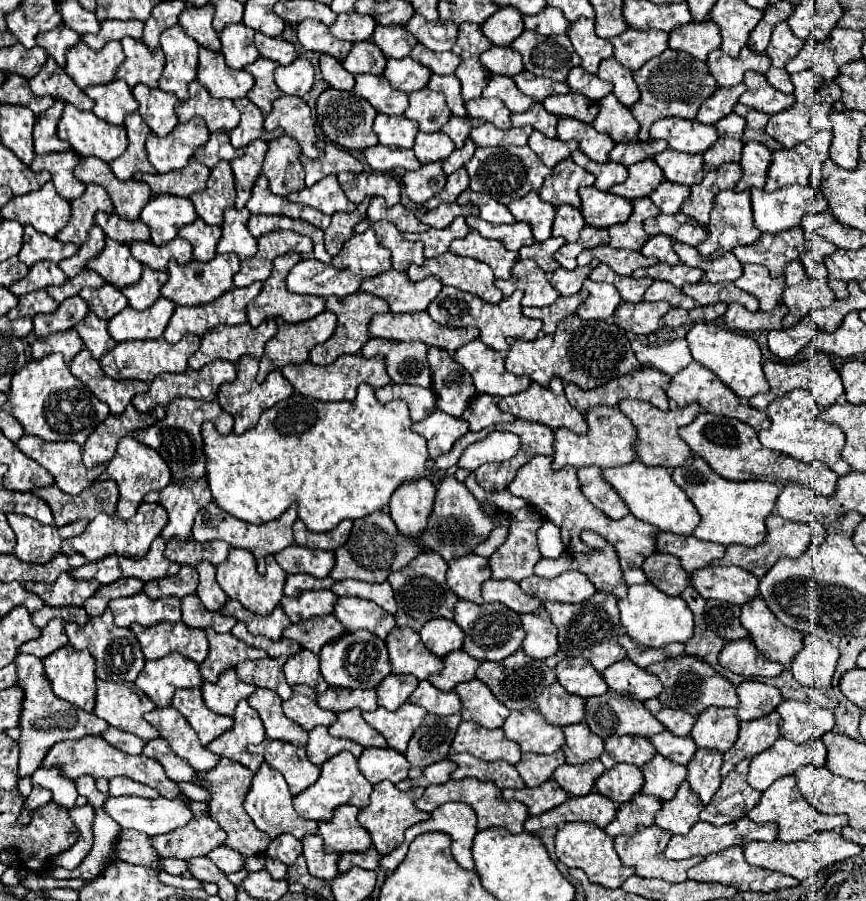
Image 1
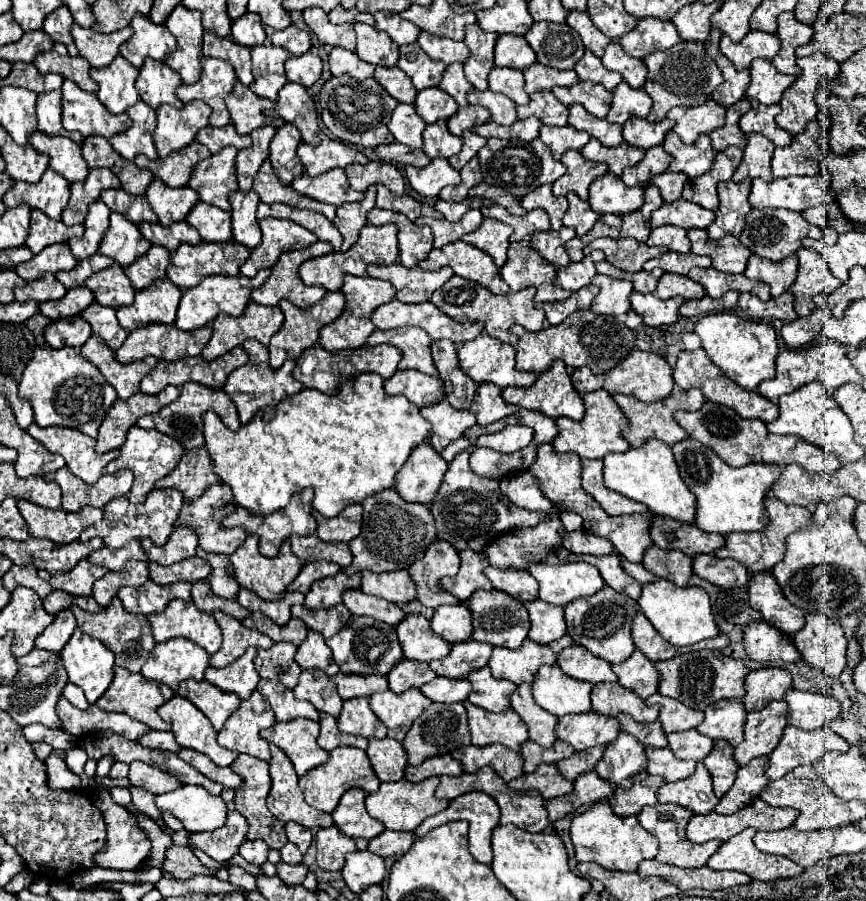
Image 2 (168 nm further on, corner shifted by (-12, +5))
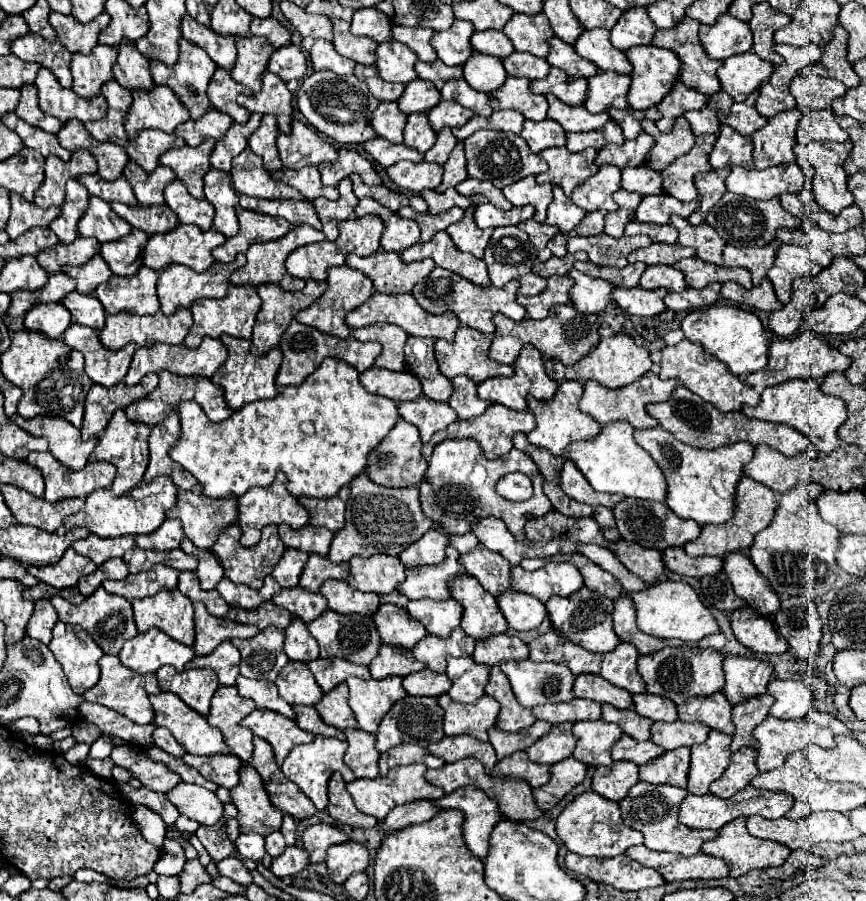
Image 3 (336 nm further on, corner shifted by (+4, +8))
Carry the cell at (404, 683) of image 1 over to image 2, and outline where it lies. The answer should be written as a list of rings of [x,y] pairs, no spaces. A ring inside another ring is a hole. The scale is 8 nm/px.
[[[406,658],[400,664],[396,664],[388,674],[390,690],[396,694],[402,694],[404,690],[410,690],[410,688],[420,688],[422,684],[434,678],[436,674],[426,662],[416,662],[416,660],[406,660]]]

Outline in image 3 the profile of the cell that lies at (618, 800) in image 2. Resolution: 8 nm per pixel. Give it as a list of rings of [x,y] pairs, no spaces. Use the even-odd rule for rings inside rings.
[[[614,761],[608,767],[596,767],[592,775],[592,791],[618,801],[628,795],[630,787],[638,783],[638,765],[628,761]]]

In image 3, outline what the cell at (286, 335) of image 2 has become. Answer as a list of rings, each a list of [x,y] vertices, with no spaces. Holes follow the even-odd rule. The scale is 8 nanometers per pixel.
[[[306,279],[304,289],[300,289],[300,291],[284,291],[282,287],[276,287],[276,283],[258,285],[258,295],[262,299],[262,307],[256,315],[256,323],[254,323],[254,331],[252,331],[252,353],[264,355],[272,347],[276,347],[282,337],[282,331],[288,329],[288,323],[294,319],[296,311],[310,307],[324,291],[326,291],[326,281],[314,281],[314,279]]]

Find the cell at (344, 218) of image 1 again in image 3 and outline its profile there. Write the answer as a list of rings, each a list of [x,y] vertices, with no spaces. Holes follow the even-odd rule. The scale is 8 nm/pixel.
[[[348,177],[338,183],[338,193],[340,193],[338,201],[328,201],[324,197],[318,197],[312,201],[324,225],[322,231],[328,241],[334,241],[338,237],[338,223],[348,217],[354,217],[354,209],[358,205],[358,197],[354,195],[352,181]]]

